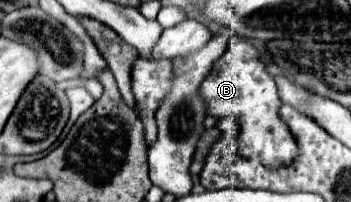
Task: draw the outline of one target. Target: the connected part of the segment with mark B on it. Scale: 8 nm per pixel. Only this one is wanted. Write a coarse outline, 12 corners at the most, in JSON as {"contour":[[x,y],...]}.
{"contour":[[231,36],[203,76],[207,116],[237,118],[237,156],[291,166],[297,140],[277,84]]}

